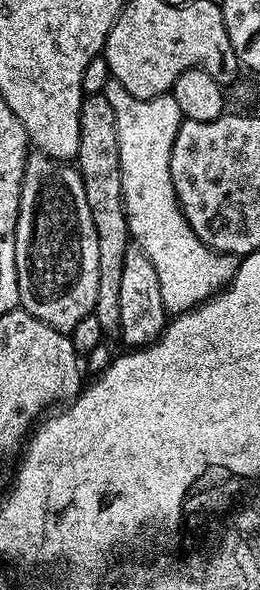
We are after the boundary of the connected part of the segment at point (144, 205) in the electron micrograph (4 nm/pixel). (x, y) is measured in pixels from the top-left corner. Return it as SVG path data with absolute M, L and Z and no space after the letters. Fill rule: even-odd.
M114 78L108 81L106 94L110 106L114 109L118 129L122 193L128 233L134 240L135 246L141 247L150 257L150 263L158 273L158 289L162 289L162 305L173 316L178 316L224 290L236 275L238 259L237 256L223 255L222 252L207 247L194 233L194 229L190 229L184 210L176 199L176 190L170 177L170 153L174 145L174 137L178 137L178 129L182 122L178 101L174 101L170 93L153 99L139 99L126 93L126 87Z

